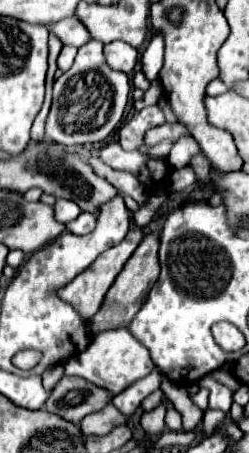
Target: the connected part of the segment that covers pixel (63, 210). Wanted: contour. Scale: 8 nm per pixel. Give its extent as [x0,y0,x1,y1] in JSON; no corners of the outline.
[54,199,82,223]

